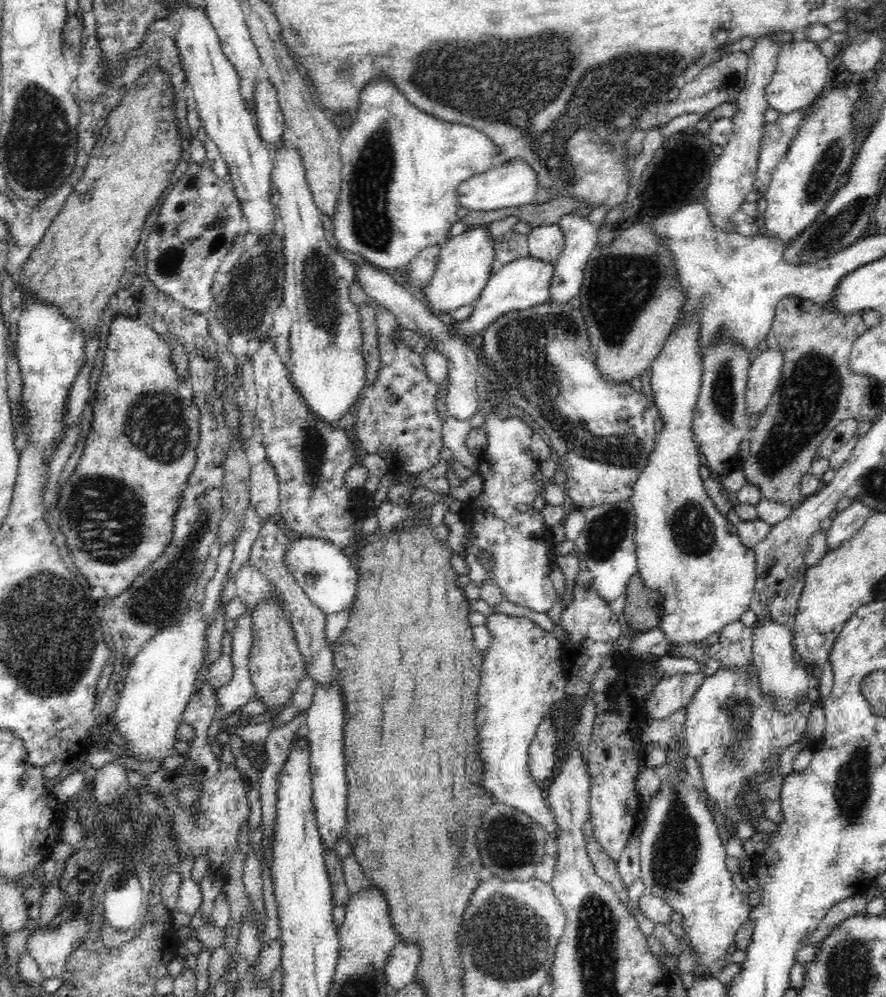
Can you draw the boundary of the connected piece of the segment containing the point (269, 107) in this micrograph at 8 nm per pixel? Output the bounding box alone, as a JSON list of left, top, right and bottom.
[255,79,285,150]

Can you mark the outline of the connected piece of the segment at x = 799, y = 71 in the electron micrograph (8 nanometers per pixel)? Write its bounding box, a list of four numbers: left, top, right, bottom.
[766,36,828,114]

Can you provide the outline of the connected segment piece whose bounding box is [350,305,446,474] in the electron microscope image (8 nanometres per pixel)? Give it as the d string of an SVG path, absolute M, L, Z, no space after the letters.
M375 305L375 309L380 351L378 376L366 390L362 390L360 407L350 422L355 430L355 435L352 436L354 436L354 439L358 438L360 440L360 448L367 454L379 454L384 458L389 471L398 474L402 472L418 474L423 470L432 468L442 460L441 450L445 446L443 436L446 429L443 426L445 419L441 418L437 412L436 401L440 384L436 384L427 377L423 355L410 349L408 344L398 341L397 334L403 329L403 326L399 324L396 317L381 305Z

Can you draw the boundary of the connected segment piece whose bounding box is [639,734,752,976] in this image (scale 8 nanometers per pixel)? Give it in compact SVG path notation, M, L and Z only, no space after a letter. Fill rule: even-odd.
M682 734L677 749L666 749L666 764L671 773L648 801L646 822L639 840L640 880L647 892L662 897L682 914L682 930L700 953L702 973L716 976L731 955L727 952L738 929L749 918L752 905L748 895L734 887L726 867L727 852L718 835L717 824L701 793L692 785L682 760L687 757L687 738Z

